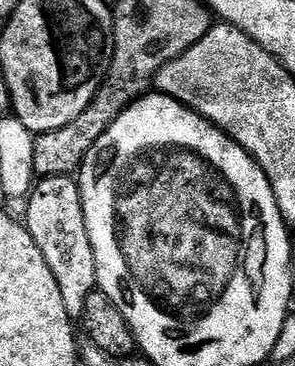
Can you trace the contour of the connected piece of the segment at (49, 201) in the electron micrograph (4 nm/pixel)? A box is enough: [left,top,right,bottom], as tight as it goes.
[23,177,93,292]

